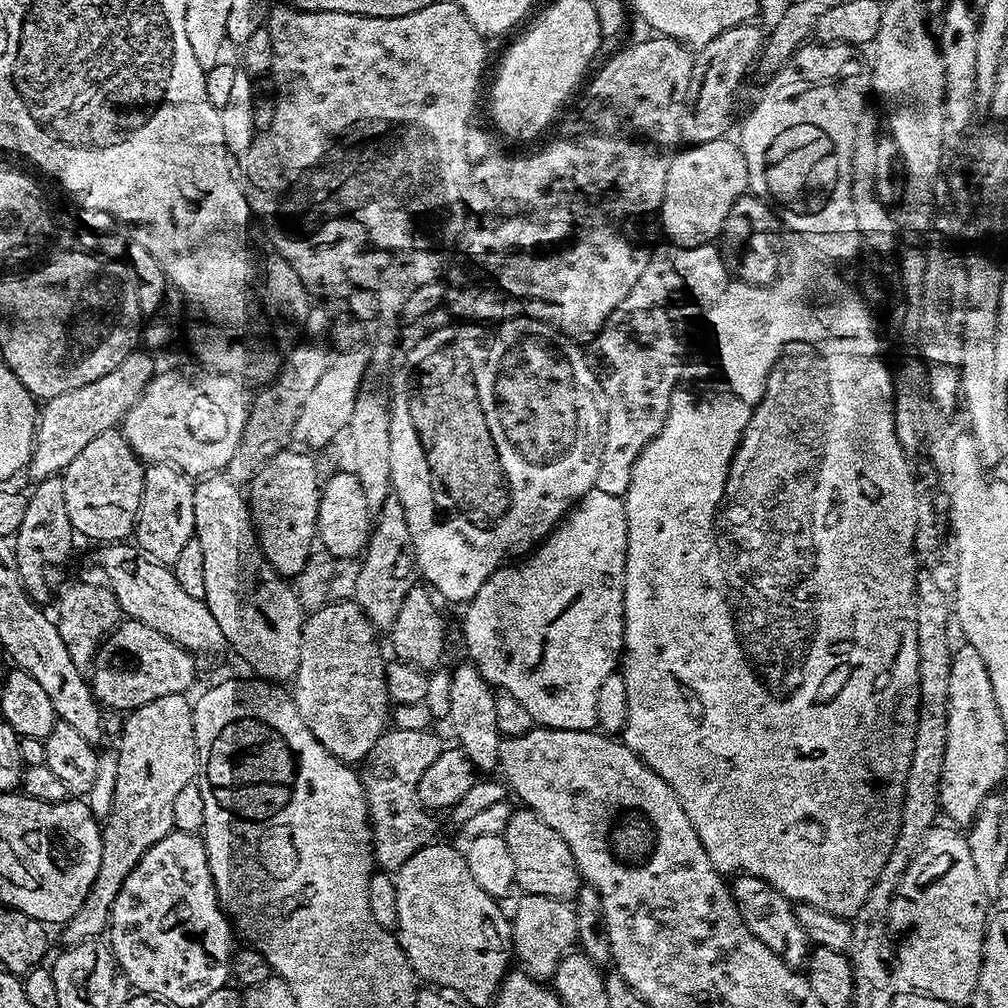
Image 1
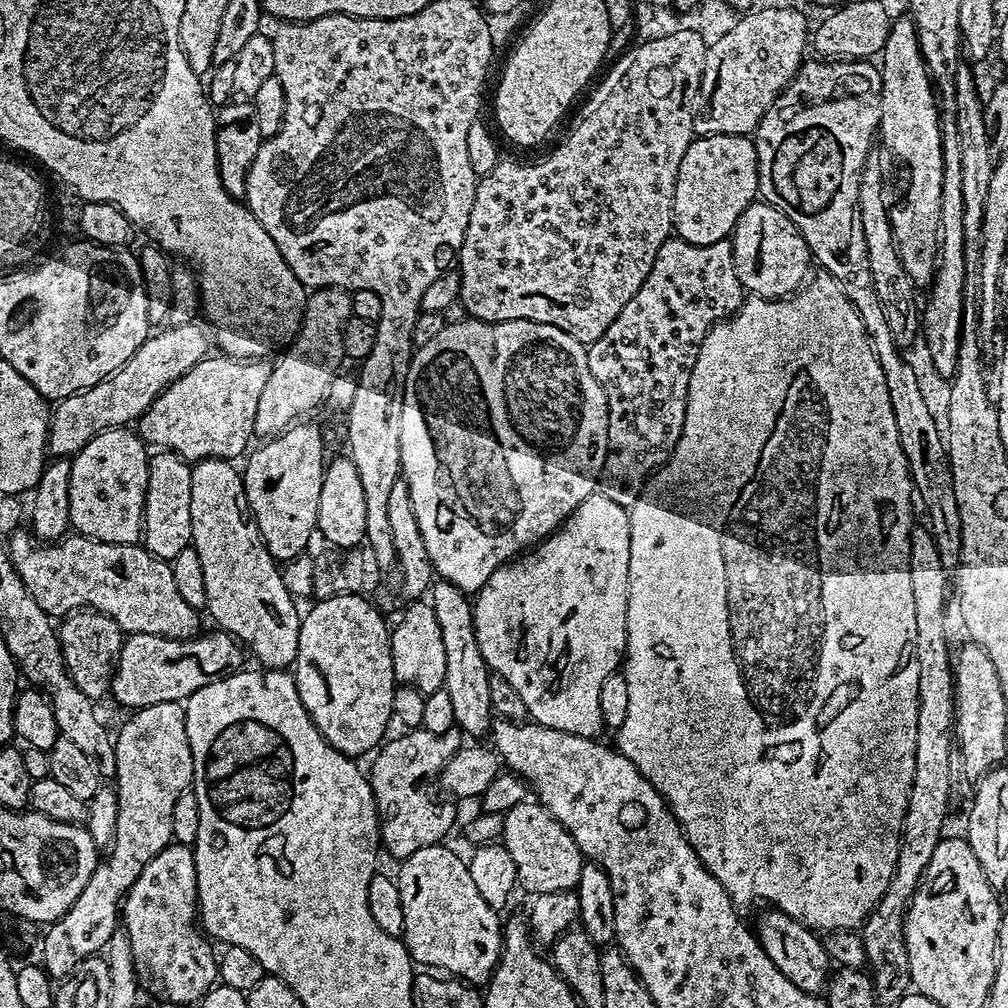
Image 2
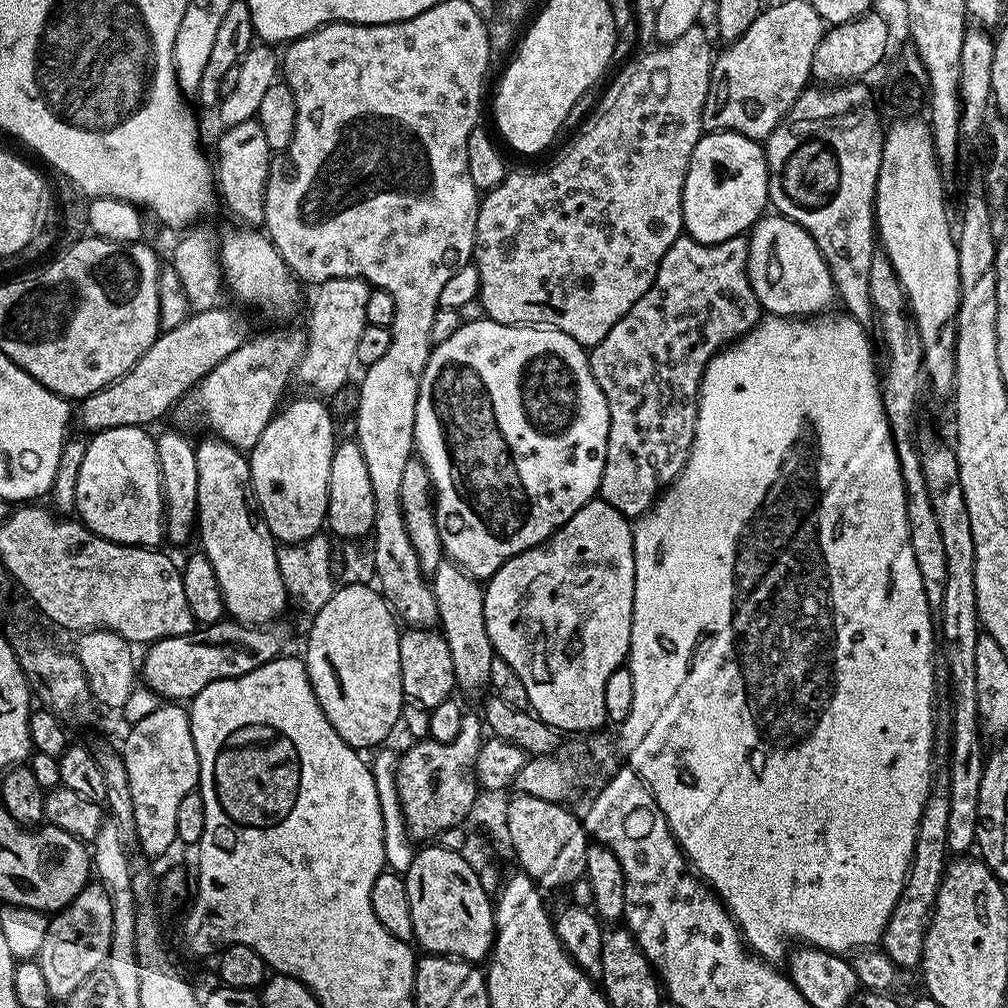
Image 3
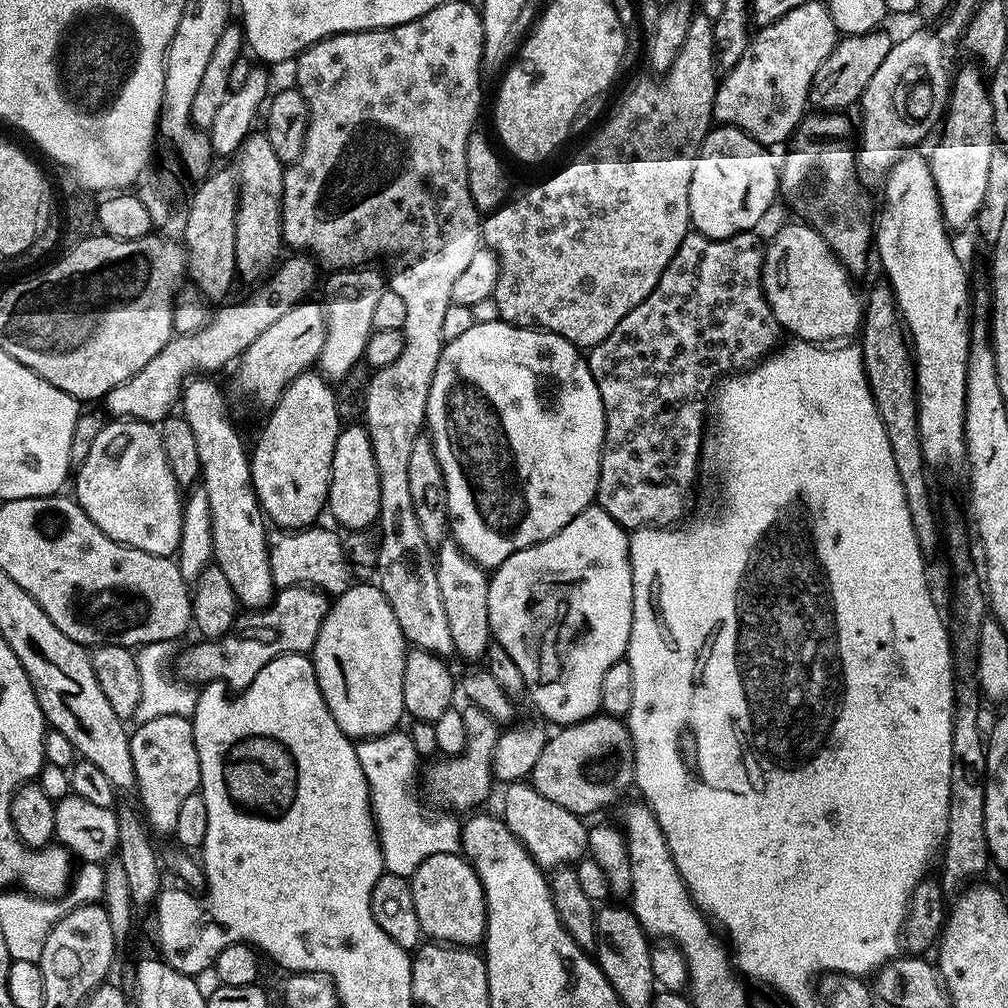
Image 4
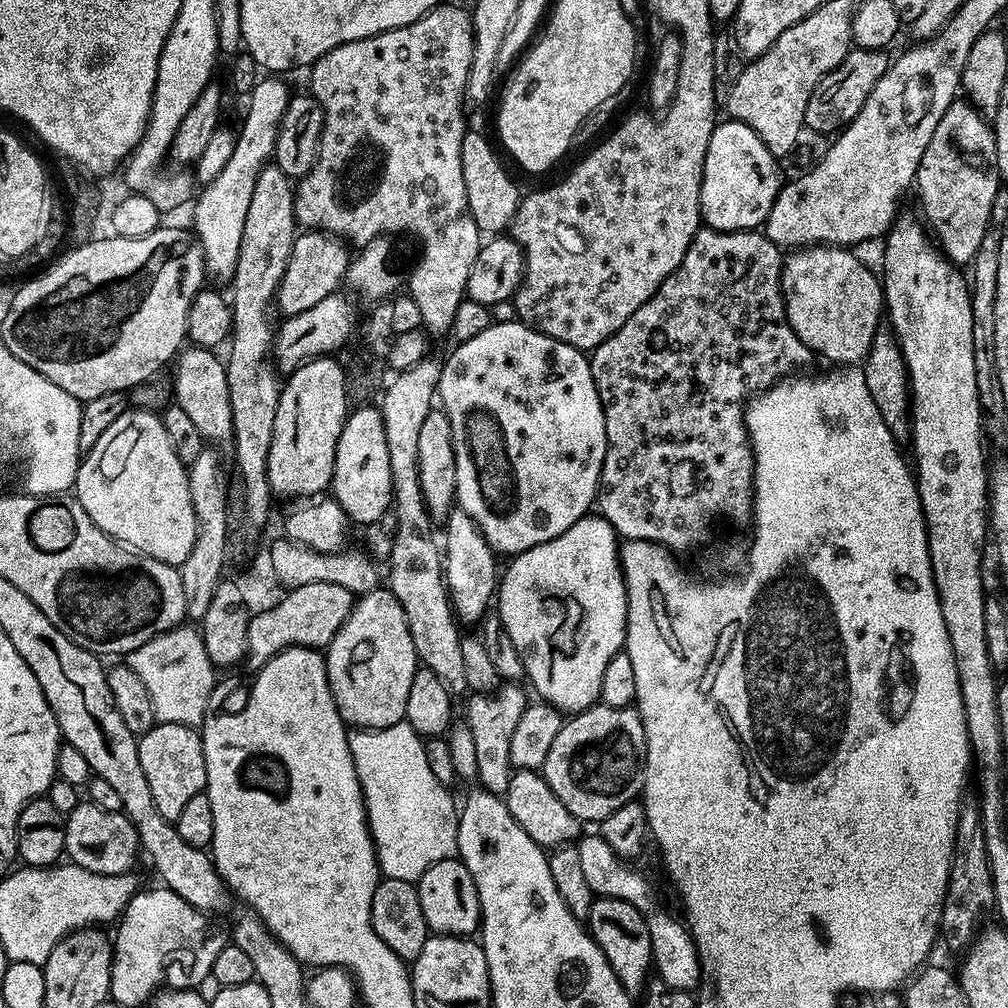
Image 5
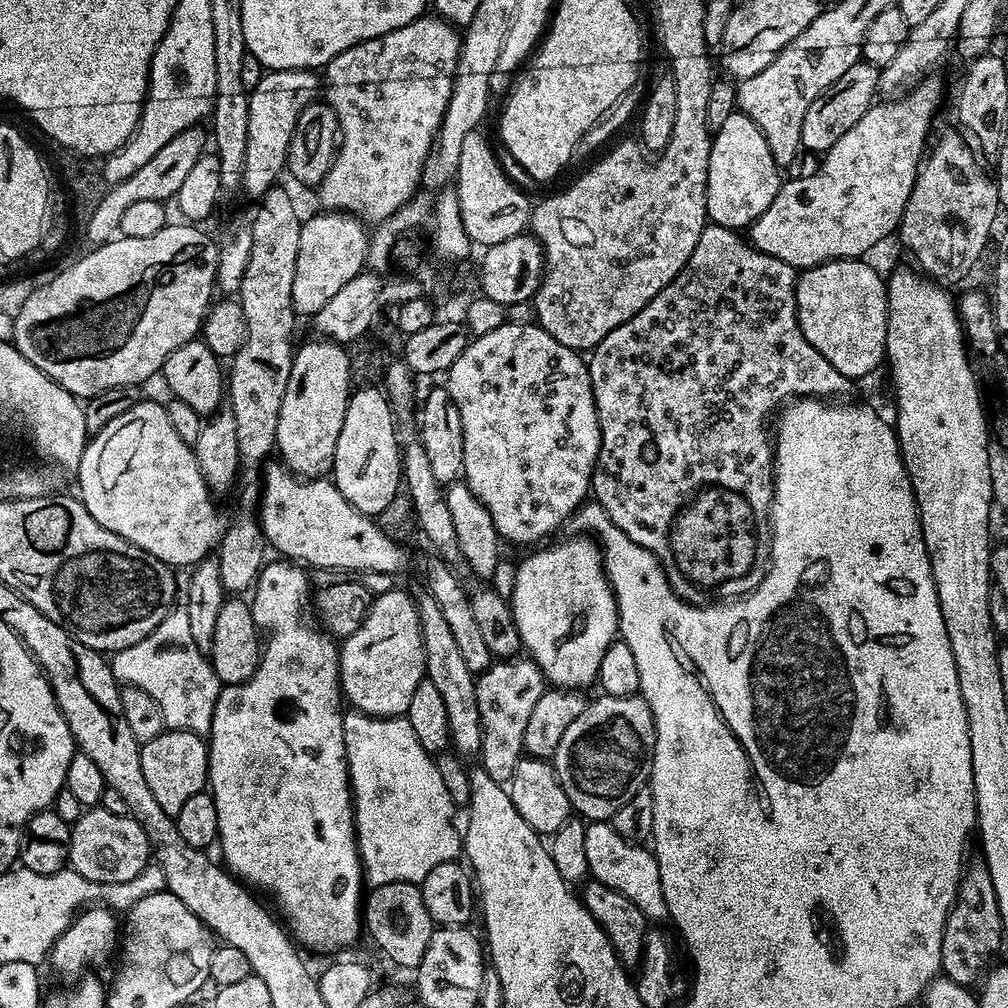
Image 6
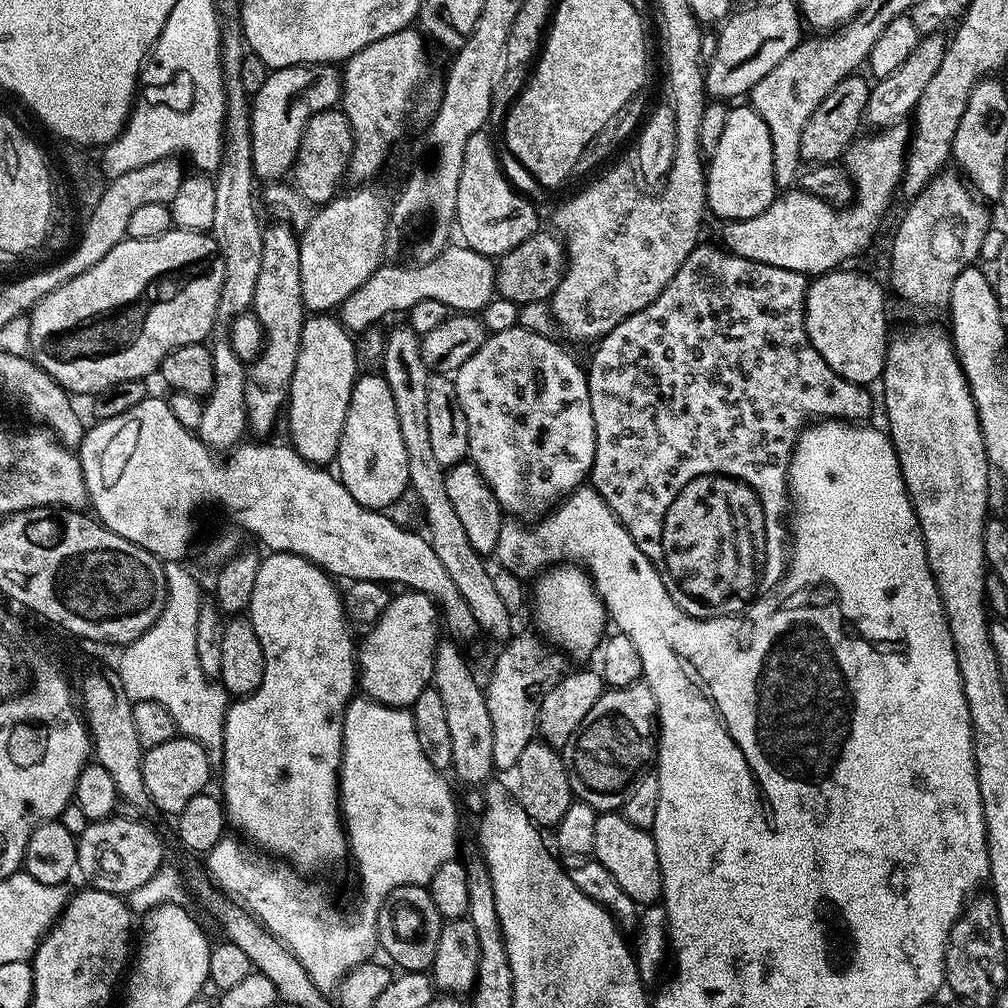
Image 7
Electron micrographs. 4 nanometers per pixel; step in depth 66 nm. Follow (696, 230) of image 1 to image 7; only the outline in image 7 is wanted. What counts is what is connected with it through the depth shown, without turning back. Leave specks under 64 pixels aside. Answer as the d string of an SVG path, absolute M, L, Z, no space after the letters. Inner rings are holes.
M750 106L744 108L729 107L726 118L726 128L722 138L718 140L718 148L710 157L706 166L708 178L708 207L707 211L716 216L721 216L721 221L745 220L762 214L772 205L778 195L776 179L774 178L774 154L770 142L770 130L766 122Z

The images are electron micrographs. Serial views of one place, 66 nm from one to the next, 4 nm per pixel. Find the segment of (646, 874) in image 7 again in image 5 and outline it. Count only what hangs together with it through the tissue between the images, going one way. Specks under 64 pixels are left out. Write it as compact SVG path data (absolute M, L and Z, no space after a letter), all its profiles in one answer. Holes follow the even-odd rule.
M598 834L581 835L576 849L578 859L582 861L586 883L590 885L593 897L622 898L622 902L630 902L630 906L638 906L638 910L646 918L646 926L650 930L650 942L652 943L652 966L658 979L666 982L666 986L673 993L695 993L700 980L702 984L702 969L700 955L696 953L696 944L692 941L692 933L679 919L676 921L660 905L660 900L656 897L651 882L638 869L632 868L636 866L621 860L617 852Z

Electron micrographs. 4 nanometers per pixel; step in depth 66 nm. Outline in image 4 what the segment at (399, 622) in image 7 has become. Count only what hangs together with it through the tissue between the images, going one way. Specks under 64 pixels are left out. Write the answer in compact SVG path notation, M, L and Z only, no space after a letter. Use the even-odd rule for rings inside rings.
M353 583L331 601L310 659L334 722L353 741L397 731L396 723L405 719L404 671L409 651L402 626L398 626L386 594L375 583Z

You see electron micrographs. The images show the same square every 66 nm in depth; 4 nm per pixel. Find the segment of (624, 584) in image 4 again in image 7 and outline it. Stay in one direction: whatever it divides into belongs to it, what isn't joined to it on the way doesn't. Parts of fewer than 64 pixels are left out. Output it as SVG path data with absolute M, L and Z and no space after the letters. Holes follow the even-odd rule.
M564 566L559 570L548 570L535 577L536 589L532 592L532 616L536 619L535 631L551 647L559 650L565 657L573 656L576 660L584 660L588 655L595 653L599 649L605 635L604 620L606 624L606 609L604 601L600 599L596 588L592 584L592 577L587 571L571 572L571 567Z

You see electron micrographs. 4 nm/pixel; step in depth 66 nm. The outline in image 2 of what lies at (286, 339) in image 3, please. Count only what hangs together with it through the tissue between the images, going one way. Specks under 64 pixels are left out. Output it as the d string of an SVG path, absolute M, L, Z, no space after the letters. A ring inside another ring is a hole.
M223 354L209 355L198 362L198 366L186 370L182 378L166 386L166 390L162 390L162 394L158 394L158 398L154 398L152 405L140 415L140 439L153 449L176 452L189 462L235 461L236 456L243 457L249 451L248 443L254 440L258 398L266 387L272 367L264 358L246 361Z

